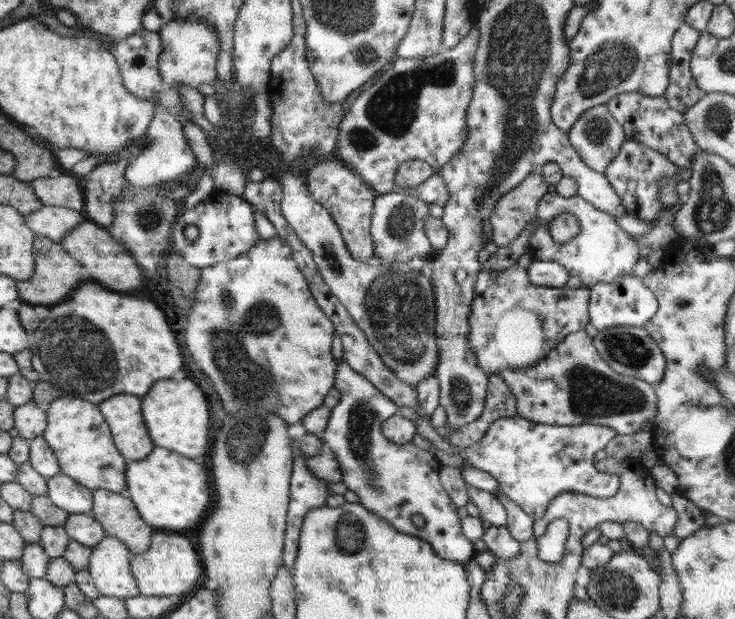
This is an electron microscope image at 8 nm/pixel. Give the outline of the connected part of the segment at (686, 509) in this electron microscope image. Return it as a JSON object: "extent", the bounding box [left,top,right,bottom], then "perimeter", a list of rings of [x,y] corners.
{"extent":[670,492,709,539],"perimeter":[[[677,492],[670,494],[670,496],[672,507],[678,514],[678,522],[676,522],[672,535],[681,539],[686,538],[707,526],[705,519],[709,514],[701,510],[697,504],[694,504],[688,498],[684,498],[684,496],[678,495]]]}

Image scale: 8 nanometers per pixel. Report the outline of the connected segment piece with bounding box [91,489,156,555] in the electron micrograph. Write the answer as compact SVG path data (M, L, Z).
M94 489L91 493L91 514L106 536L119 538L134 555L148 550L151 534L156 530L142 520L134 501L111 490Z

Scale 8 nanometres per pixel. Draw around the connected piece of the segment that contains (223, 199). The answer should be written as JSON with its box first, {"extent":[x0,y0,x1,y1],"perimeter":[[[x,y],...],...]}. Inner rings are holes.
{"extent":[172,191,260,269],"perimeter":[[[215,191],[213,196],[208,197],[194,207],[181,210],[172,227],[172,249],[176,250],[180,256],[193,267],[203,269],[218,262],[228,262],[243,252],[250,250],[260,238],[254,222],[254,209],[252,205],[243,197],[233,194],[224,194],[223,191]],[[192,224],[200,229],[198,239],[194,242],[186,240],[182,232],[186,225]]]}

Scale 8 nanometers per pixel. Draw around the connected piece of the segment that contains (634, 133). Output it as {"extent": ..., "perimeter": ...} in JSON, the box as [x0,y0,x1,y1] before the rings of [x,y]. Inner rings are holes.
{"extent":[606,92,699,168],"perimeter":[[[621,92],[606,102],[609,113],[627,134],[626,140],[646,144],[658,150],[680,168],[690,168],[699,146],[694,142],[690,129],[686,126],[684,115],[667,103],[664,96],[646,96],[637,92]]]}

